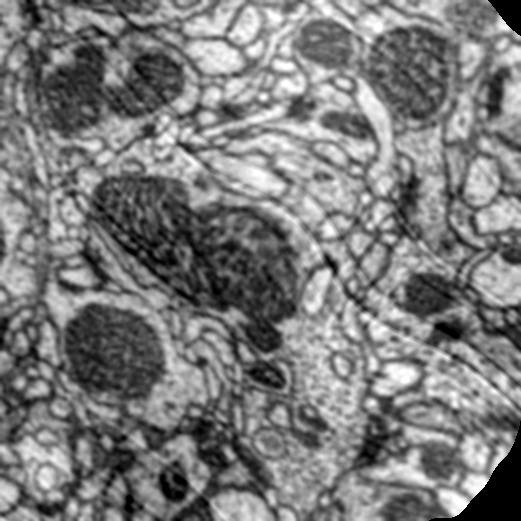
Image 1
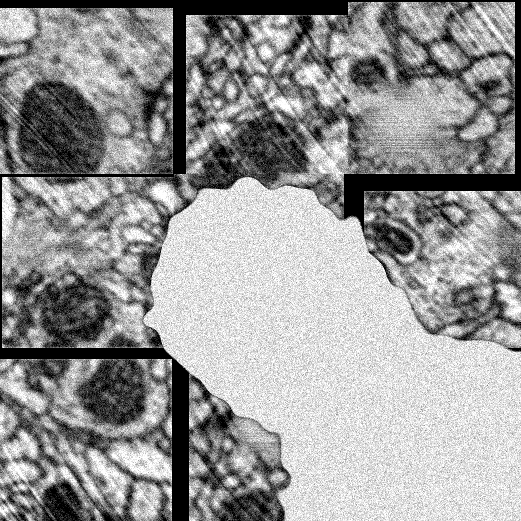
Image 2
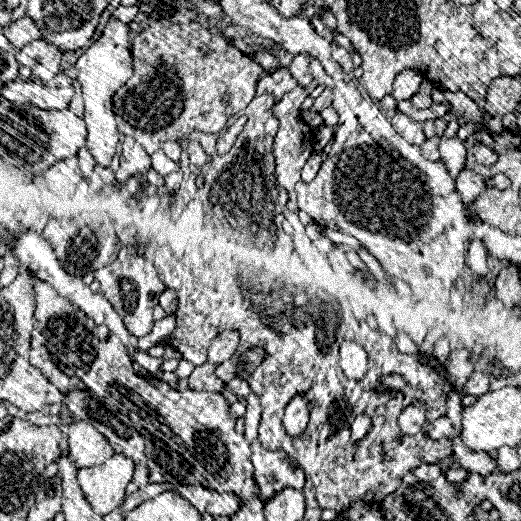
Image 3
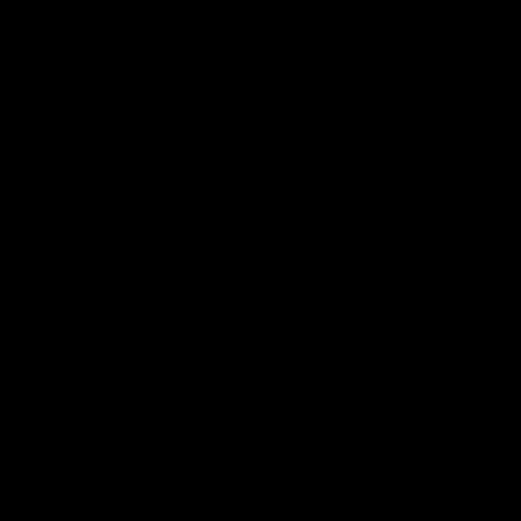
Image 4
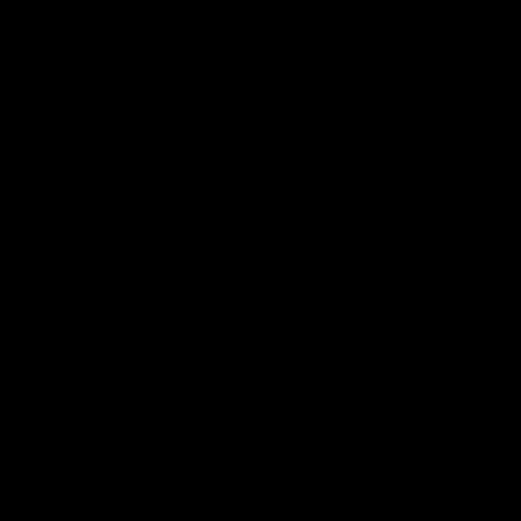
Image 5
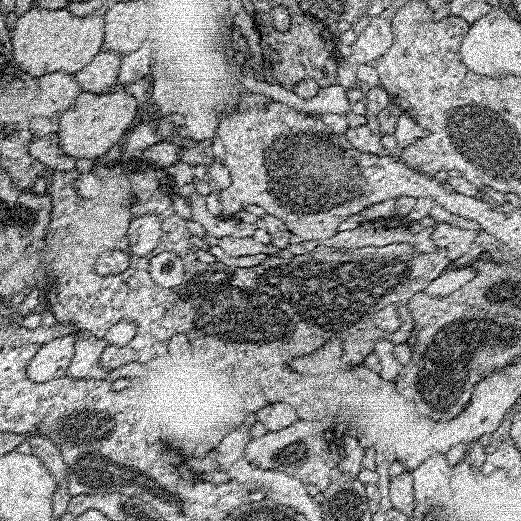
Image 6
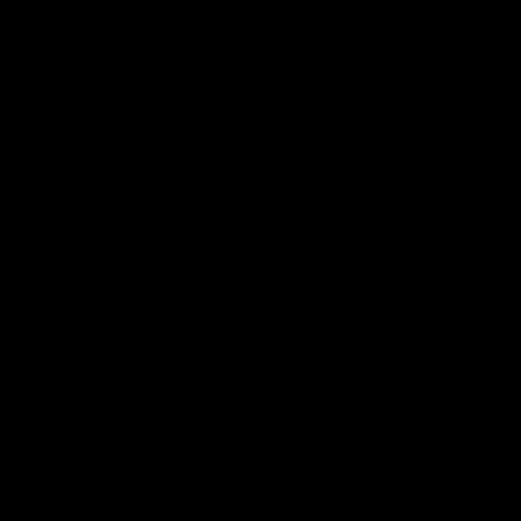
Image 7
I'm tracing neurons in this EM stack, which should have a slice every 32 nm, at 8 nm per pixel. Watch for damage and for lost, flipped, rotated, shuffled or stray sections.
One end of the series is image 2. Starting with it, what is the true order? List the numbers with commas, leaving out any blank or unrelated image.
2, 1, 6, 3

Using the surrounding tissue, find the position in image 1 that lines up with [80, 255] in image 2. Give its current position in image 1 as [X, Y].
[41, 149]

